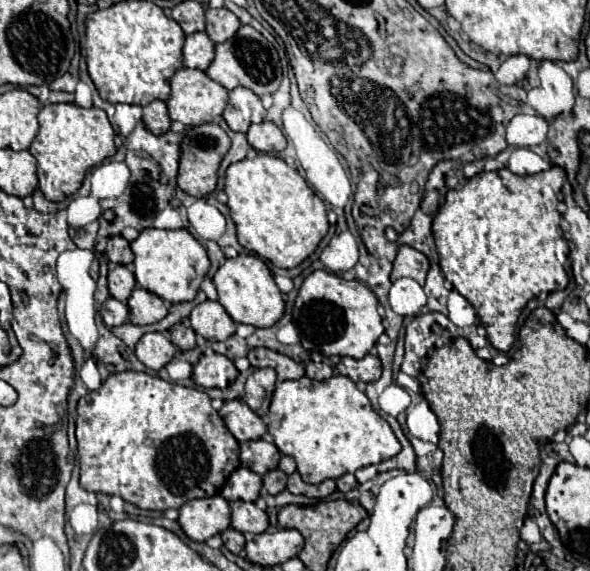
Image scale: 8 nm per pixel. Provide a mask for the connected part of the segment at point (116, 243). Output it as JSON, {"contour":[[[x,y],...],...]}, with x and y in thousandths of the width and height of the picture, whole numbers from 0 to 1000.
{"contour":[[[188,413],[181,424],[181,438],[178,438],[181,452],[195,462],[208,462],[219,466],[225,459],[225,441],[219,434],[219,424],[208,413]]]}

